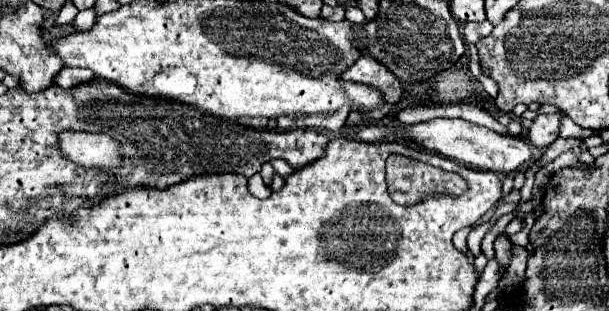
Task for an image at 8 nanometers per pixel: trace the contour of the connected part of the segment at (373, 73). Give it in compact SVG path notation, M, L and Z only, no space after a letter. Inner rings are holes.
M362 55L358 61L348 67L342 75L342 81L352 81L352 83L362 83L370 85L372 89L378 89L384 95L384 103L400 103L404 97L404 87L396 77L378 61Z

